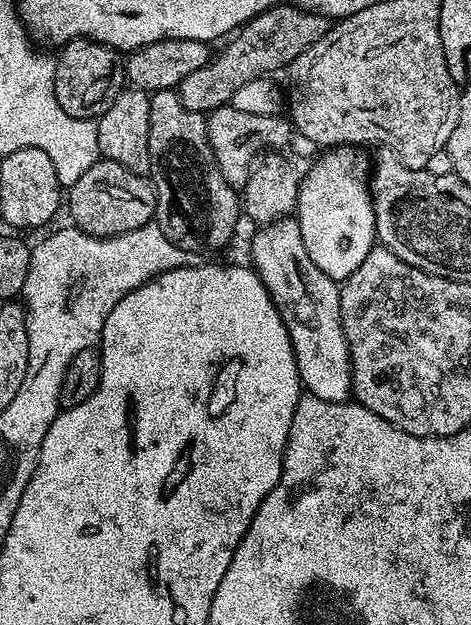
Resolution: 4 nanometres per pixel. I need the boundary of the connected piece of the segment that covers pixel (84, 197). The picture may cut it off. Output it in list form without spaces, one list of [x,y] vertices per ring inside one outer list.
[[[99,159],[66,193],[65,208],[71,211],[70,223],[90,236],[116,236],[137,230],[155,218],[157,194],[147,176],[133,174],[112,160]]]

